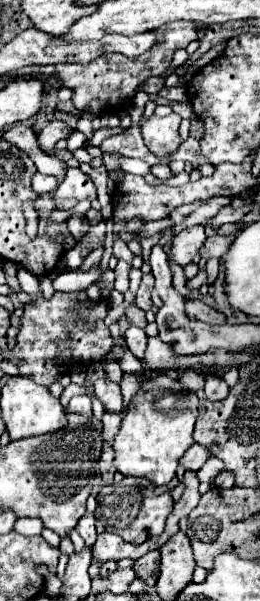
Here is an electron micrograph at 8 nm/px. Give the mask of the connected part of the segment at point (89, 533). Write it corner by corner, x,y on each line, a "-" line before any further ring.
86,512
86,514
80,518
78,526
76,526
76,530
78,530
78,534
82,536
82,540
86,542
86,546
94,546
94,542
96,542
96,528
94,528
94,522
96,522
94,514

